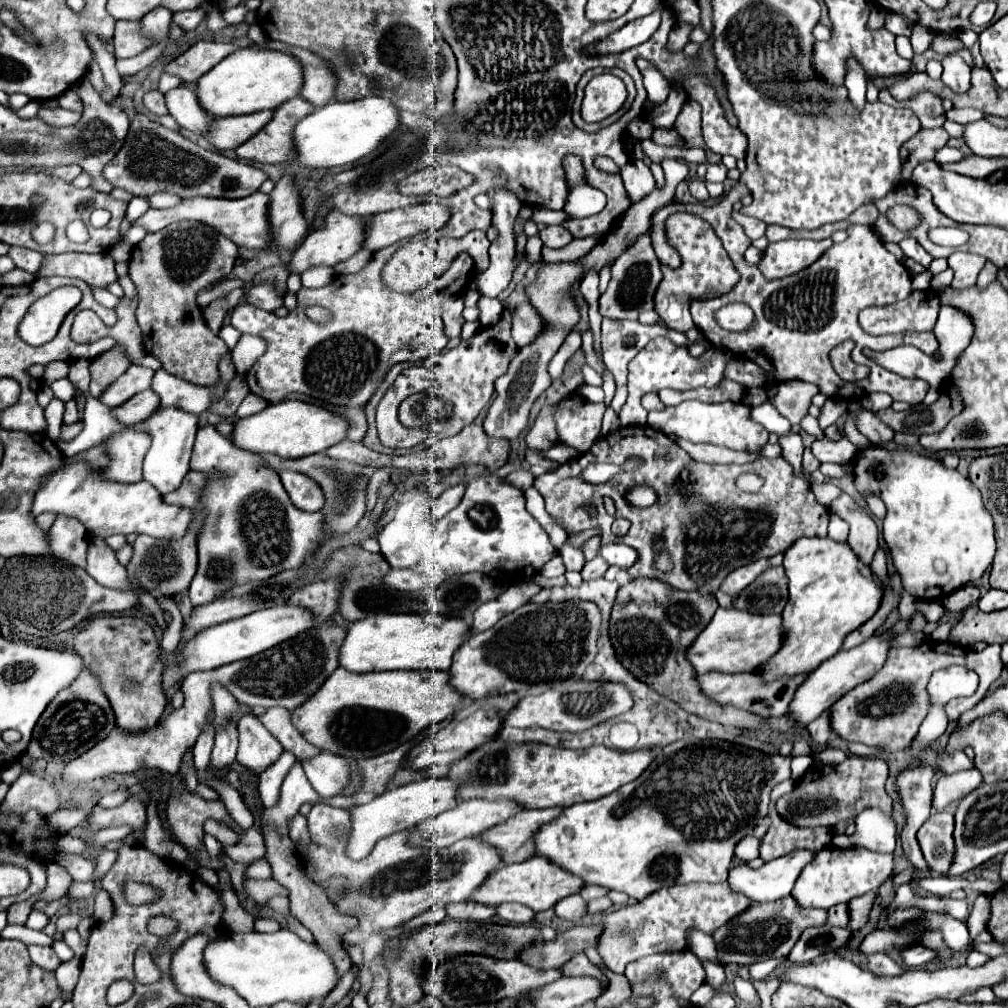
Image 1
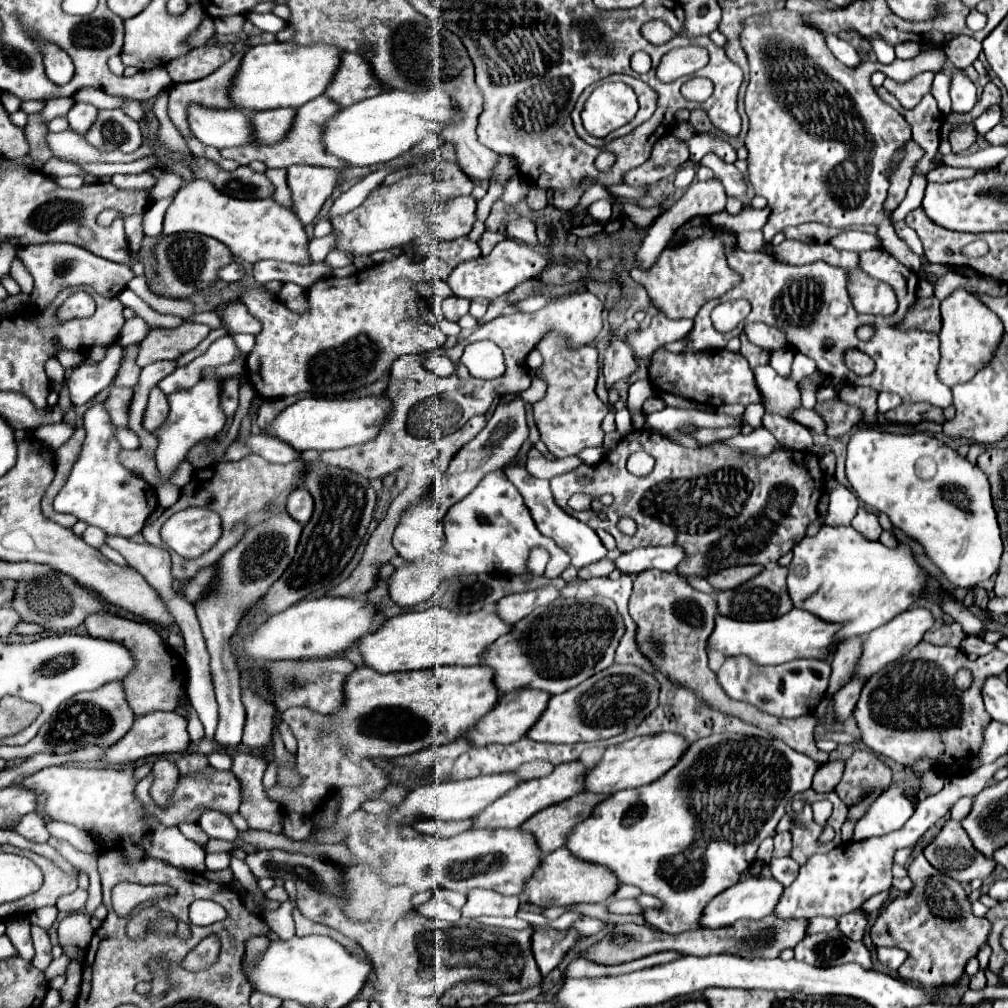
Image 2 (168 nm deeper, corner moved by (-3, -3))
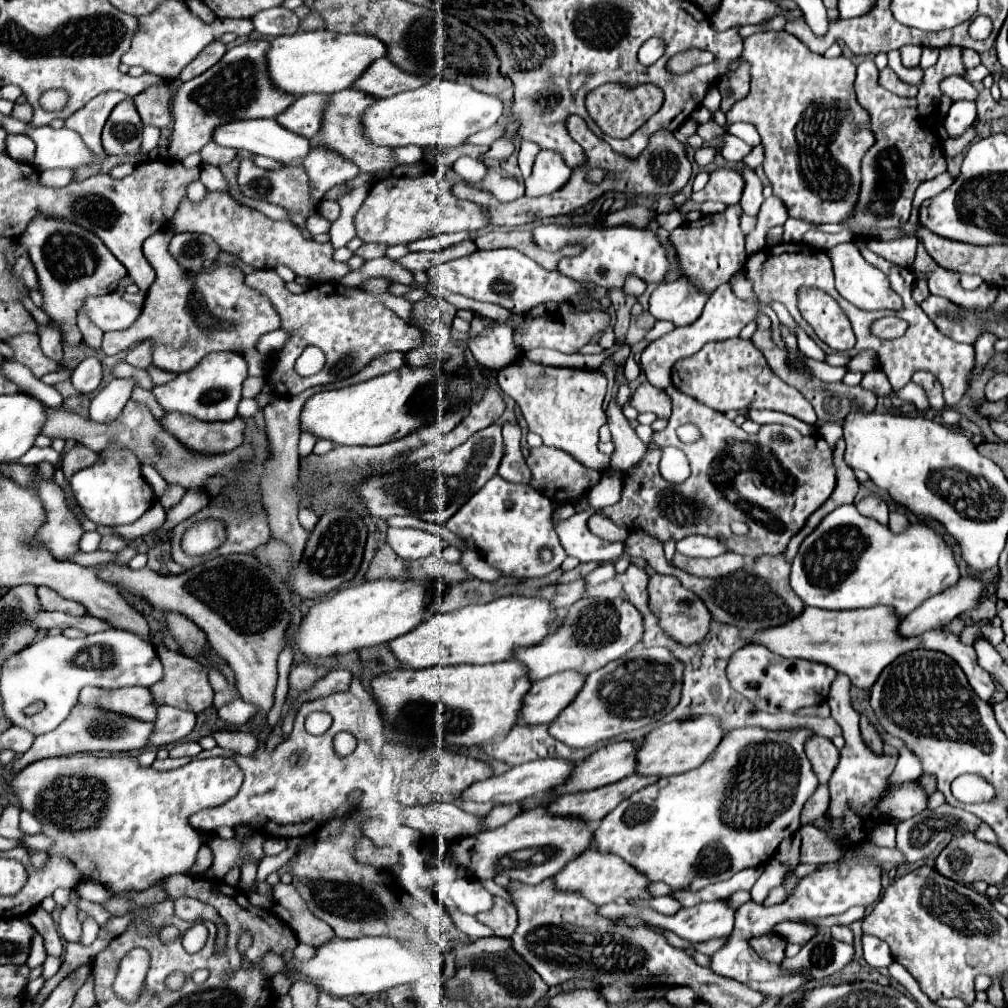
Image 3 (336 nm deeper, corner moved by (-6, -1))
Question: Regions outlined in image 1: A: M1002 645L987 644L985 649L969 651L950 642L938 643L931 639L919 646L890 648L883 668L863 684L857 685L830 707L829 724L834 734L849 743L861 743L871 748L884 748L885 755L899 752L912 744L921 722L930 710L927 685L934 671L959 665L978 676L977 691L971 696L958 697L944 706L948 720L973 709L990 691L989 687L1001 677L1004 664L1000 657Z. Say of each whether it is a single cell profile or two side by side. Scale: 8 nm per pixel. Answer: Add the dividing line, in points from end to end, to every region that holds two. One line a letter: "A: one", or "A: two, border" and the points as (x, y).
A: one

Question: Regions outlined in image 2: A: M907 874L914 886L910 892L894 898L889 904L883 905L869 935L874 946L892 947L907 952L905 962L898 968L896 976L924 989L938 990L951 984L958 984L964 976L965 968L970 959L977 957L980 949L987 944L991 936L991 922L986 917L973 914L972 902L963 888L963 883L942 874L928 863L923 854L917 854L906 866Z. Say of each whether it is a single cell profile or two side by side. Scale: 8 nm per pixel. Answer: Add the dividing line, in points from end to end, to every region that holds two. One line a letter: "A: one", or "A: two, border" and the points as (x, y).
A: one

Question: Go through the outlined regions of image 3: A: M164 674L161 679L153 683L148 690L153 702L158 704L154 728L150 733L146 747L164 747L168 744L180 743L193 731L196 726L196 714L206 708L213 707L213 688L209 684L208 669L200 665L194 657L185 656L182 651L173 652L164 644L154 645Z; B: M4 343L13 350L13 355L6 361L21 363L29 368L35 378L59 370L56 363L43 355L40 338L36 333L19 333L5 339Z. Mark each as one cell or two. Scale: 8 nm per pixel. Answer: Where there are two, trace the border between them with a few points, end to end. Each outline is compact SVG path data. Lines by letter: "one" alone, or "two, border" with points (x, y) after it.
A: two, border (158, 705), (172, 705), (192, 711), (195, 714)
B: one

